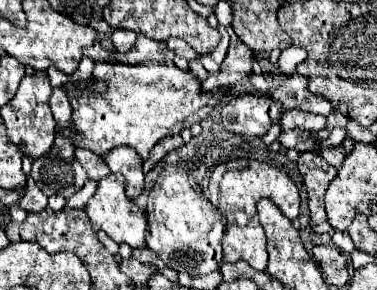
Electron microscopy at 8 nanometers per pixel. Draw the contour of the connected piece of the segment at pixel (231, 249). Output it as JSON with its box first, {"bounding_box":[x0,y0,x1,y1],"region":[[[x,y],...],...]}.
{"bounding_box":[209,159,299,271],"region":[[[235,159],[229,163],[219,165],[211,179],[209,179],[209,201],[217,207],[217,211],[225,217],[225,231],[223,231],[223,261],[237,263],[247,261],[257,271],[267,271],[267,249],[265,249],[265,235],[261,225],[257,223],[257,201],[271,199],[285,217],[290,220],[297,218],[299,213],[299,191],[295,183],[283,171],[253,159]]]}

